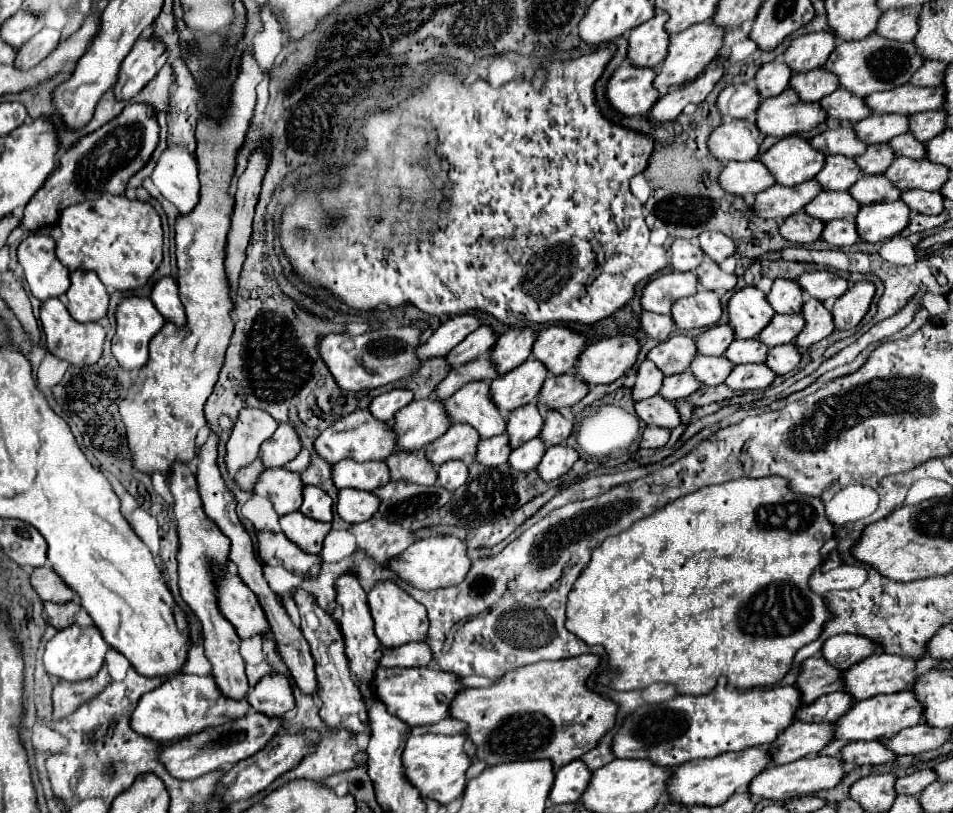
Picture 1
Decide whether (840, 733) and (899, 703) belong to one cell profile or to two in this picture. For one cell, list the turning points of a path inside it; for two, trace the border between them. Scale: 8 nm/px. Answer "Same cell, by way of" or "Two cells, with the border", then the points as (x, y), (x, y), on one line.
Same cell, by way of (885, 726)

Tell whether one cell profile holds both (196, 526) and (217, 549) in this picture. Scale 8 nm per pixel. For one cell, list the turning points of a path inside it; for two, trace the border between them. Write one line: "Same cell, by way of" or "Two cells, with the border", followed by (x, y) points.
Same cell, by way of (206, 538)

